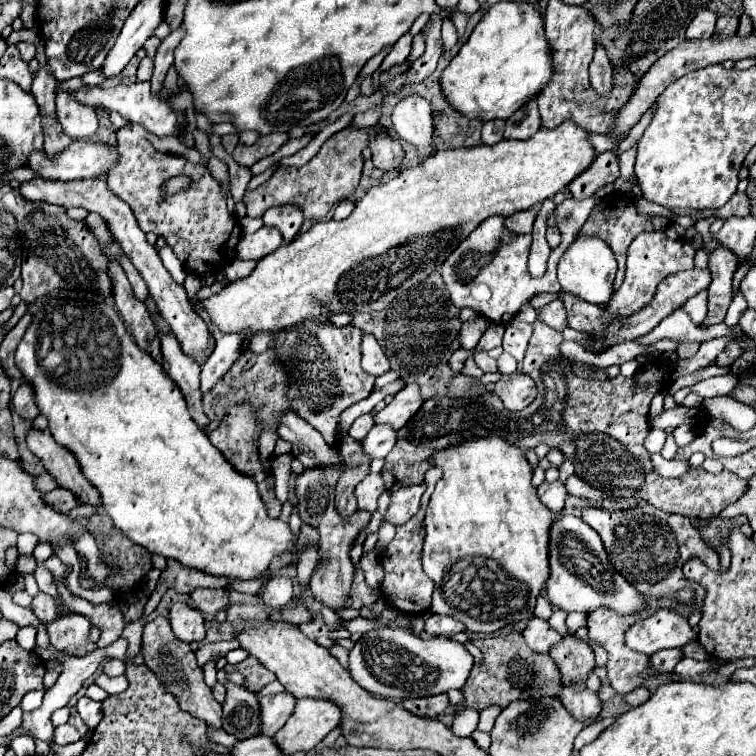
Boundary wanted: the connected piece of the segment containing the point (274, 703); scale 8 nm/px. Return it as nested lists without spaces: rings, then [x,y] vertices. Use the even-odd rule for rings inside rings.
[[[280,692],[264,696],[260,704],[262,704],[262,734],[274,736],[292,716],[296,698],[290,692]]]

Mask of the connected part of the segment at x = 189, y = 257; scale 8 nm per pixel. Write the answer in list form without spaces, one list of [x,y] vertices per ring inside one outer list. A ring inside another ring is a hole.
[[[134,122],[116,130],[120,162],[118,168],[114,168],[114,172],[108,176],[108,190],[112,190],[116,198],[132,208],[144,232],[156,232],[166,238],[166,244],[172,246],[174,254],[188,272],[196,276],[216,274],[214,270],[220,270],[234,260],[232,254],[240,238],[240,224],[236,216],[228,214],[226,200],[218,196],[218,186],[210,184],[210,170],[206,166],[194,164],[180,154],[158,152],[148,142],[148,136],[150,132]],[[180,174],[194,180],[190,190],[160,202],[162,184]]]

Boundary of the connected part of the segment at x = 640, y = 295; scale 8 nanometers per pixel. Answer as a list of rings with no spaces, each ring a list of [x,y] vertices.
[[[646,230],[634,238],[634,242],[628,248],[628,262],[626,262],[626,276],[618,292],[614,292],[614,300],[610,300],[608,312],[628,316],[630,312],[636,312],[638,308],[646,306],[656,292],[656,286],[670,274],[676,274],[680,270],[692,270],[694,268],[694,254],[696,248],[688,238],[668,238],[666,230]]]

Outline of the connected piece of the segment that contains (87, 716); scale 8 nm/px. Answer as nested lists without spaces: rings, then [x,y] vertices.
[[[80,698],[78,704],[76,704],[76,710],[78,710],[78,716],[84,720],[84,724],[88,728],[96,728],[100,718],[102,718],[102,704],[100,702],[94,702],[90,698]]]

